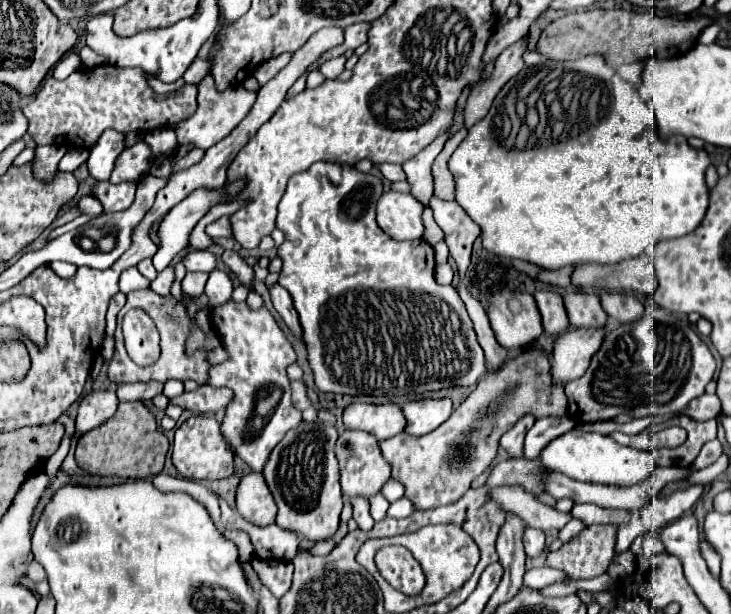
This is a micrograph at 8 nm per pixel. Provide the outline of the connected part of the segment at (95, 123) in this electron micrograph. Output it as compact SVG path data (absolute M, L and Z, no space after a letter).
M104 64L98 68L84 68L70 74L66 80L48 76L36 90L34 100L28 102L22 112L30 120L28 134L40 144L64 144L76 148L92 148L100 134L108 128L118 132L152 132L156 128L176 126L184 118L196 112L198 88L192 84L184 86L184 92L170 96L156 94L144 70L140 68L116 68Z

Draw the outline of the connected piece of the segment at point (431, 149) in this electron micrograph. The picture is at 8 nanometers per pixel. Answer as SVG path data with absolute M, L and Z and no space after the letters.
M442 134L438 136L428 148L424 148L420 154L416 154L414 158L410 158L404 164L404 172L406 172L406 182L410 184L410 192L422 202L424 208L430 206L430 198L432 198L432 162L434 158L440 154L444 142L448 140L450 134Z

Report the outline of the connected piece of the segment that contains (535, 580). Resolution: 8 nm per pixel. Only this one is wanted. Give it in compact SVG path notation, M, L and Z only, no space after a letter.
M548 566L532 568L524 574L524 584L532 584L532 588L538 588L538 590L544 586L556 584L556 582L564 582L564 580L568 580L568 576L564 572L548 568Z

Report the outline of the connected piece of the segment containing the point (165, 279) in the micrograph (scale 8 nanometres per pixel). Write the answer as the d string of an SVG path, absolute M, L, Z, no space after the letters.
M166 268L162 274L156 276L156 280L150 284L150 288L152 288L156 294L160 294L160 296L168 296L172 282L174 282L174 270L172 270L172 268Z

